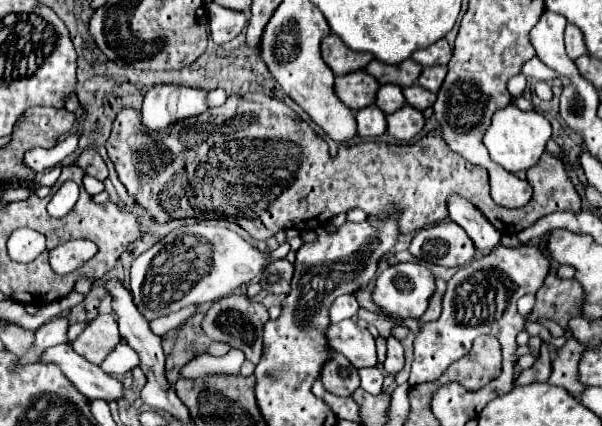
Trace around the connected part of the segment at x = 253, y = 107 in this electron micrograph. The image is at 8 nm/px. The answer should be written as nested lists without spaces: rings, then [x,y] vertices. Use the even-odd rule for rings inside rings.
[[[259,92],[245,96],[233,94],[223,106],[211,108],[193,118],[185,118],[179,124],[171,124],[171,128],[165,132],[145,132],[145,126],[141,124],[141,112],[135,108],[123,108],[113,122],[113,132],[105,146],[129,196],[149,214],[155,224],[165,224],[181,218],[223,218],[239,224],[255,240],[269,240],[279,230],[287,228],[315,230],[325,226],[333,216],[349,212],[357,206],[363,208],[369,218],[385,212],[385,208],[391,212],[393,206],[397,206],[401,210],[397,216],[401,234],[409,234],[421,230],[423,226],[433,226],[447,220],[445,200],[453,192],[475,204],[501,234],[517,234],[523,228],[535,224],[539,218],[557,210],[581,210],[579,194],[575,192],[563,162],[551,152],[543,152],[541,160],[527,170],[527,182],[533,186],[533,198],[529,204],[513,210],[497,206],[491,208],[487,170],[457,156],[457,152],[445,144],[441,130],[431,130],[415,144],[387,144],[369,140],[353,146],[341,146],[337,158],[331,158],[327,142],[317,136],[307,122],[295,116],[297,114],[289,106],[271,96]],[[207,122],[209,126],[213,122],[211,134],[207,134]]]

